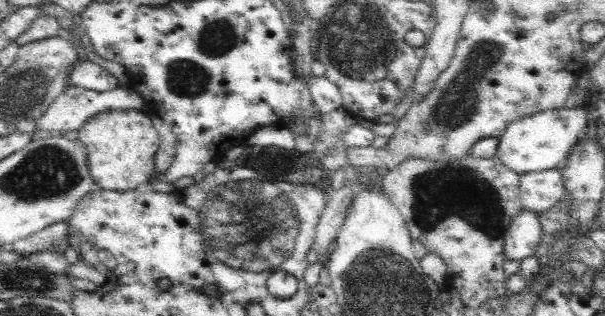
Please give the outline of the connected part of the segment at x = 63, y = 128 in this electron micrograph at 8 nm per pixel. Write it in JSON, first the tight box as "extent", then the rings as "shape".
{"extent":[35,84,146,135],"shape":[[[71,84],[63,94],[60,94],[49,105],[49,108],[37,120],[35,130],[59,135],[66,132],[79,131],[85,125],[85,122],[90,117],[96,116],[98,112],[126,110],[127,108],[146,111],[145,101],[140,97],[140,94],[127,86],[119,86],[110,91],[97,92]]]}

